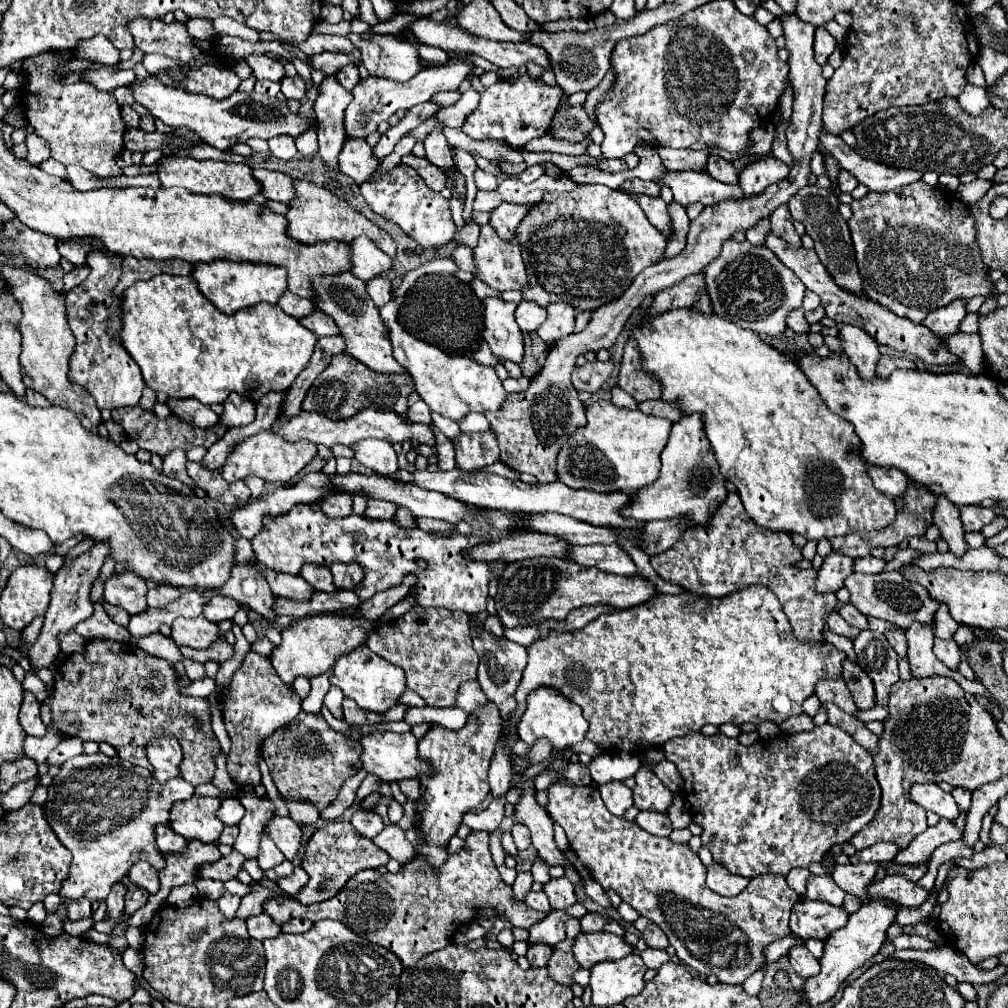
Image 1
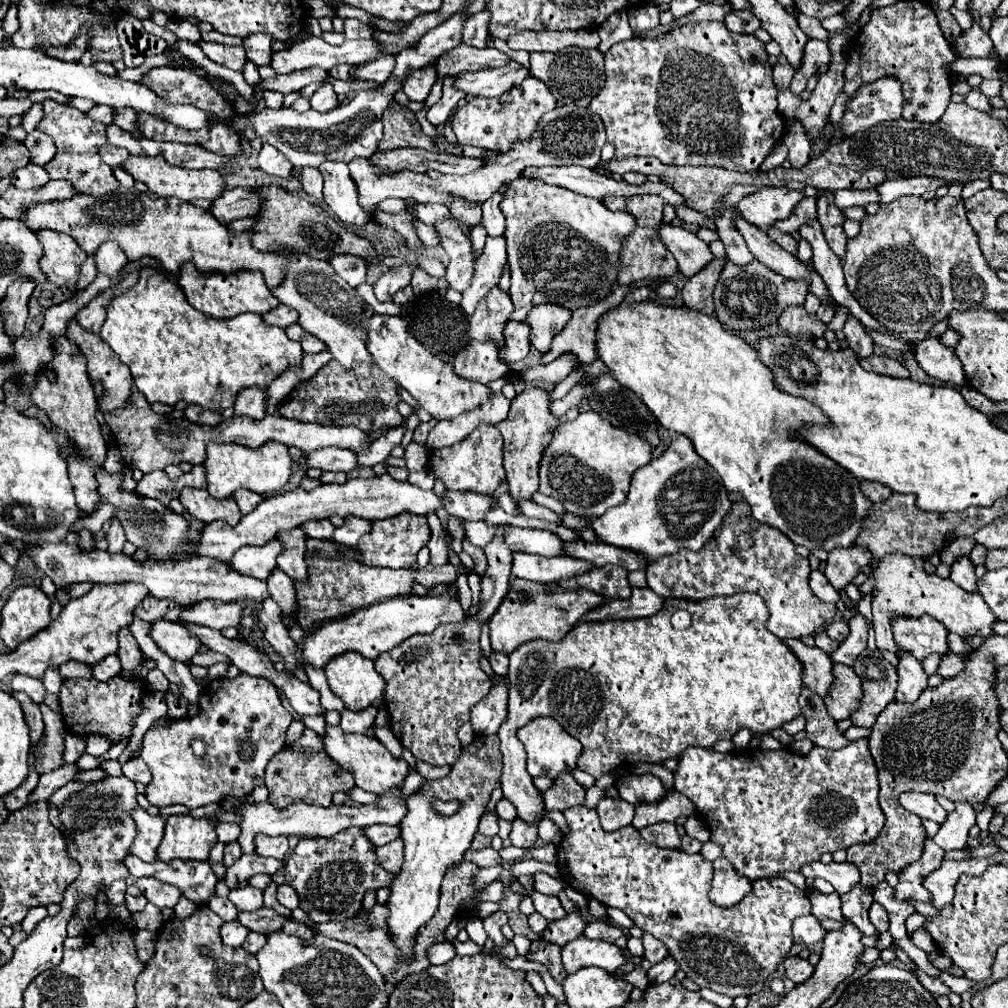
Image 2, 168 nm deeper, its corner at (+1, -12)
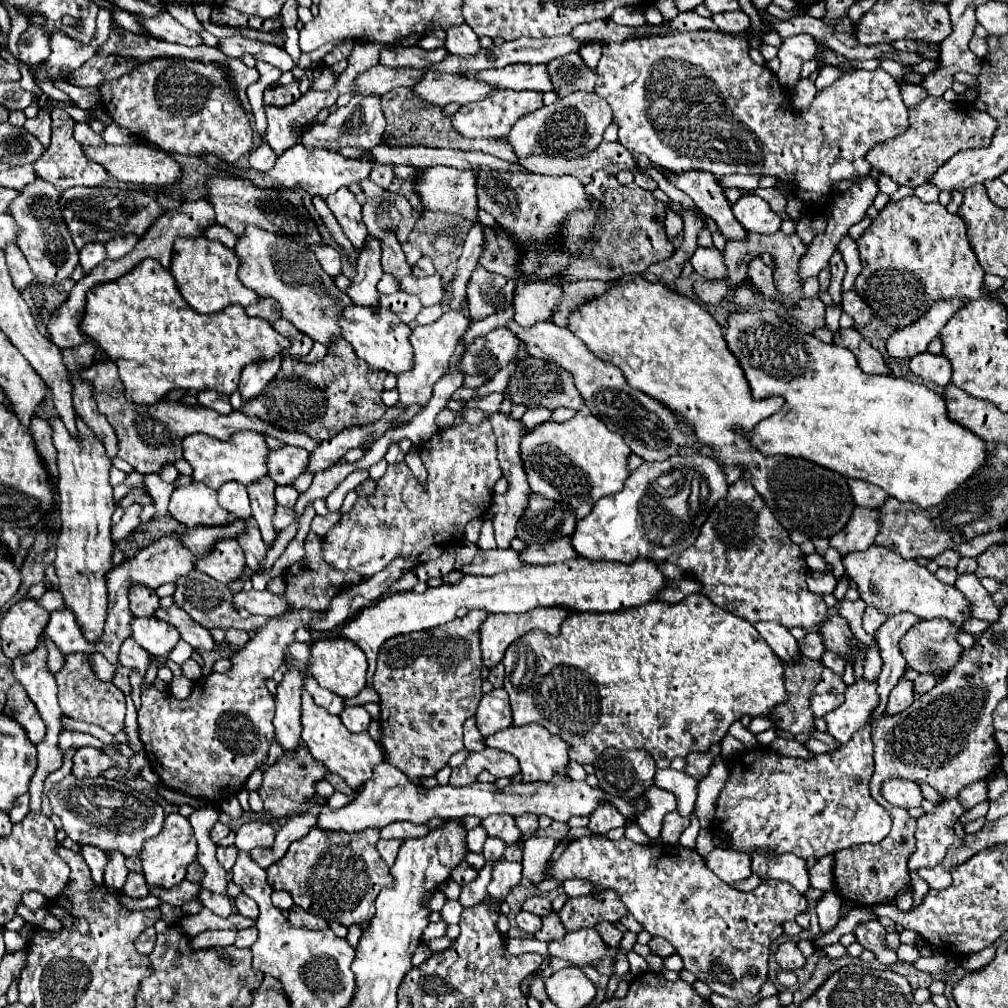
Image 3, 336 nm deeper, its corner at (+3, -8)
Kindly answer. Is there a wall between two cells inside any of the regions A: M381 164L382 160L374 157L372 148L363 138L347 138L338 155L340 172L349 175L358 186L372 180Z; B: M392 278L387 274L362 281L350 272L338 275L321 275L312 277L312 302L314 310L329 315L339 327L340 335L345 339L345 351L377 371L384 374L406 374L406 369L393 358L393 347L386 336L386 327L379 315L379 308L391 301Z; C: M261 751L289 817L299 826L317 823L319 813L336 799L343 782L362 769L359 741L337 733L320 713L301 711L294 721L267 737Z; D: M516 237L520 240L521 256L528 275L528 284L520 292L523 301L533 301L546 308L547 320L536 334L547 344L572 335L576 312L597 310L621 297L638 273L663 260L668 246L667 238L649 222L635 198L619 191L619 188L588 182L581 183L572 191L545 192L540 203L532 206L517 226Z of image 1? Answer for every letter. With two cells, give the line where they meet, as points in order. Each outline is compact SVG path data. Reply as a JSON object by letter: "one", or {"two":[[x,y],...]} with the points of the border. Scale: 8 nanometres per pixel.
{"A":"one","B":{"two":[[366,282],[366,292],[378,308]]},"C":{"two":[[282,798],[298,798],[309,801],[319,812]]},"D":{"two":[[545,307],[550,302],[562,301],[567,302],[576,311]]}}

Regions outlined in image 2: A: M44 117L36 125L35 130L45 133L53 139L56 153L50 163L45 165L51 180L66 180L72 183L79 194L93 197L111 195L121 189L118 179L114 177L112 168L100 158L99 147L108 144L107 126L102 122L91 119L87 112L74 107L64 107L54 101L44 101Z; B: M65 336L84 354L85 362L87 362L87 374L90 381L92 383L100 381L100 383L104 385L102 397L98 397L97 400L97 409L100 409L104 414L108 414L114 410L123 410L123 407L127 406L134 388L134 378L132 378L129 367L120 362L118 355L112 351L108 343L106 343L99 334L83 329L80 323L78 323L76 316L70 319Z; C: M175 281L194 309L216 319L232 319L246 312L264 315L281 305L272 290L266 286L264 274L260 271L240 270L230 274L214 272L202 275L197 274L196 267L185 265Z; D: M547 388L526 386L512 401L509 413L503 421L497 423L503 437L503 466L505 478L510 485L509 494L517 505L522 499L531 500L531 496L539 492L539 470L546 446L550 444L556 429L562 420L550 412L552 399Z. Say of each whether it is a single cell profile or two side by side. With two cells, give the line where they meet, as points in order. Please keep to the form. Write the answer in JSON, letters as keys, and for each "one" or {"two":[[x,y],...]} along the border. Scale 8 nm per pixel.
{"A":"one","B":"one","C":"one","D":"one"}

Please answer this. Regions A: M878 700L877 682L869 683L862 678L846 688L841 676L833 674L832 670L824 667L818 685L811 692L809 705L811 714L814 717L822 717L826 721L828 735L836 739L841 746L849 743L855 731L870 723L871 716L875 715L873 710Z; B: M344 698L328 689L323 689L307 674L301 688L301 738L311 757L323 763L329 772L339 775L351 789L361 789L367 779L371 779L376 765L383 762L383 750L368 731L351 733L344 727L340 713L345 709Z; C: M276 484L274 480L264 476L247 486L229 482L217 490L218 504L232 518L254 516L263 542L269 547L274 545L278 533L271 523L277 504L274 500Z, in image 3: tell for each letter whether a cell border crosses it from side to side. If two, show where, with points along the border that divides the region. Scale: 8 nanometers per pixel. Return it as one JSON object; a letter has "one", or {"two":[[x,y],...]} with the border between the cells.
{"A":{"two":[[846,688],[842,701],[823,717]]},"B":{"two":[[303,688],[317,704],[338,716]]},"C":{"two":[[247,486],[246,491],[249,498],[251,515]]}}

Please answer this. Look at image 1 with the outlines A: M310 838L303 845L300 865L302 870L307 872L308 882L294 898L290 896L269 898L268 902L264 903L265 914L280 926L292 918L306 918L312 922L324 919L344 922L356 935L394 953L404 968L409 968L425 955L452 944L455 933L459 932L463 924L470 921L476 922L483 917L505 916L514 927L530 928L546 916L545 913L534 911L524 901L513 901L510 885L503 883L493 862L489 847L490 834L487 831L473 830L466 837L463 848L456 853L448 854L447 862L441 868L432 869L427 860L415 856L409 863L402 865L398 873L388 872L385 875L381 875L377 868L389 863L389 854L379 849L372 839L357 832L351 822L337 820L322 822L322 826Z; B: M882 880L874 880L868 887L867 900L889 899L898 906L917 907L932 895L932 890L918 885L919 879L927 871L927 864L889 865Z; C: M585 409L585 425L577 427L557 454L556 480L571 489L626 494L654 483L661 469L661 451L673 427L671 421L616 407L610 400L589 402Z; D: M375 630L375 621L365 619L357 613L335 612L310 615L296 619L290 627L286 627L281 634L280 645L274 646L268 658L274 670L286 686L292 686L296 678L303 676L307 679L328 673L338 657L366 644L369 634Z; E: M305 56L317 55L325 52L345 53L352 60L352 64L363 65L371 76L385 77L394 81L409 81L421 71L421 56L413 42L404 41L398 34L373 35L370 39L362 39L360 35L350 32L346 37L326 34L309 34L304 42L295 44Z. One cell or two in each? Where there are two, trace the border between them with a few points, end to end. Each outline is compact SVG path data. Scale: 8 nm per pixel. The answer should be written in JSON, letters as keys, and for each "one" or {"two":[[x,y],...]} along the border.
{"A":{"two":[[376,870],[358,870],[336,894],[327,900],[302,904],[294,898]]},"B":{"two":[[886,875],[888,873],[900,873],[906,878],[917,882]]},"C":"one","D":"one","E":{"two":[[347,36],[360,51],[362,62]]}}

